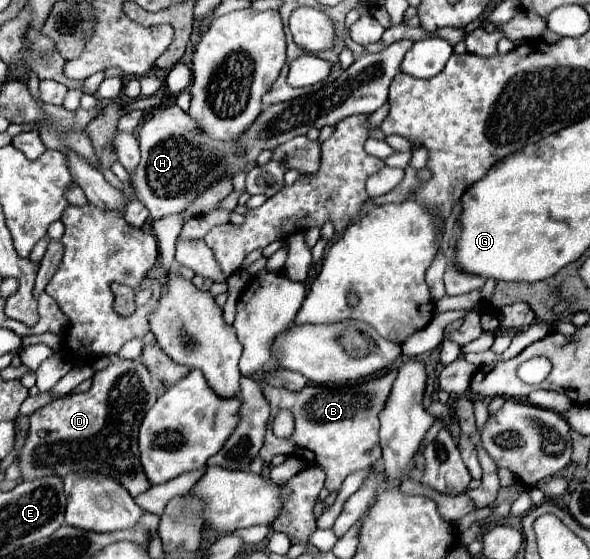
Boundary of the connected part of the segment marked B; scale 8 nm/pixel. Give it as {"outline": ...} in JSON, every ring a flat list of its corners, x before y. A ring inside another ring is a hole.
{"outline":[[389,370,385,376,359,382,359,384,343,384,341,386,305,386,301,392,291,392,285,388,271,388,263,390,269,406,271,406,271,420,277,416,279,410,289,410,295,418,295,430,289,438,281,440,271,430,271,420,267,426,265,444,259,452,263,462,271,462,273,456,285,454,285,450,297,458,307,460,325,470,327,480,325,488,339,490,345,476,355,470,367,468,381,458,379,446,379,412,387,404,391,394,391,386,395,380,397,370]]}

